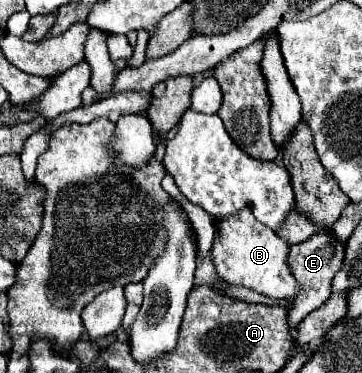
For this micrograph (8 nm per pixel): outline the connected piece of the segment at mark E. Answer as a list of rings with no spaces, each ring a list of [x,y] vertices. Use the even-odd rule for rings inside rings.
[[[317,233],[315,237],[291,245],[289,251],[289,267],[295,275],[295,279],[301,283],[301,291],[297,295],[297,299],[291,301],[291,309],[289,309],[289,325],[291,329],[297,327],[299,321],[303,321],[311,311],[319,309],[331,295],[331,283],[335,273],[343,267],[343,259],[345,259],[345,243],[339,237],[331,237],[329,233]]]

